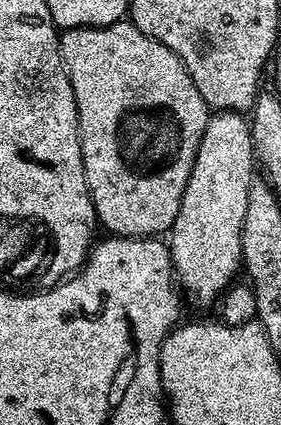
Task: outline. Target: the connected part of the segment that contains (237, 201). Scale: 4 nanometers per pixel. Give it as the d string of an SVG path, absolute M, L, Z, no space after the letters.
M237 111L211 114L206 121L180 209L176 213L176 221L169 236L171 239L168 239L177 286L184 292L185 298L190 298L198 307L206 307L214 302L217 304L223 292L235 282L234 274L242 267L242 226L250 204L250 178L254 175L254 167L256 171L256 152L249 122Z

